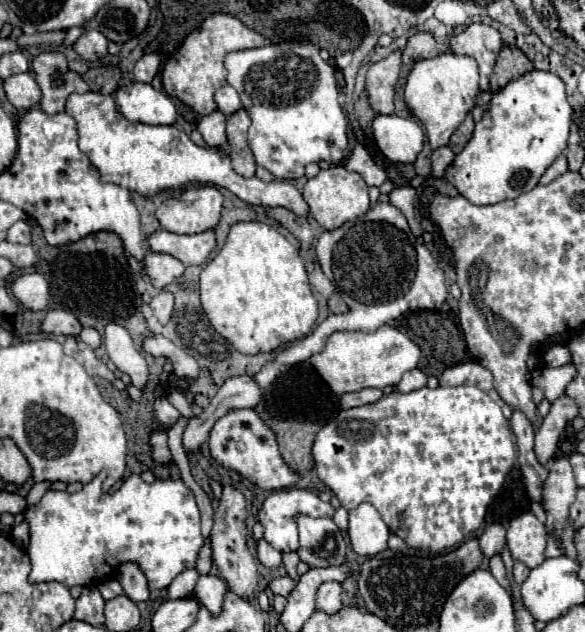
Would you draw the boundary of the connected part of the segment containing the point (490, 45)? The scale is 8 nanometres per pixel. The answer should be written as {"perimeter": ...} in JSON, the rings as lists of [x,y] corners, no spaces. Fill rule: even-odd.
{"perimeter":[[[474,22],[470,24],[464,32],[456,34],[450,40],[450,50],[454,54],[464,54],[464,56],[472,56],[476,58],[478,66],[480,66],[480,88],[486,90],[488,88],[488,78],[490,72],[494,68],[494,60],[498,56],[502,48],[502,38],[500,32],[488,24],[480,24]]]}

